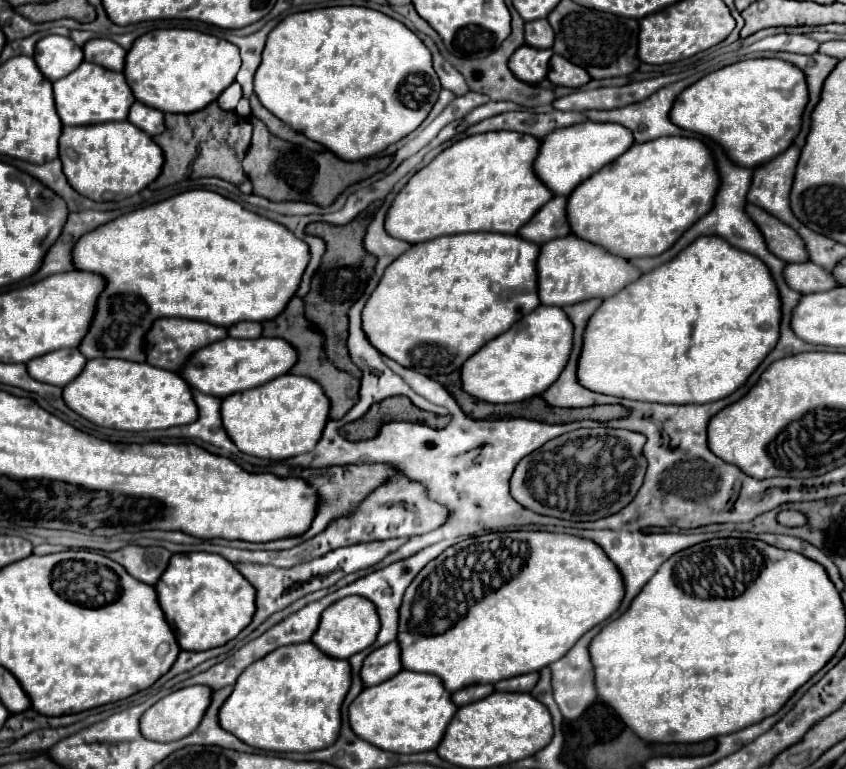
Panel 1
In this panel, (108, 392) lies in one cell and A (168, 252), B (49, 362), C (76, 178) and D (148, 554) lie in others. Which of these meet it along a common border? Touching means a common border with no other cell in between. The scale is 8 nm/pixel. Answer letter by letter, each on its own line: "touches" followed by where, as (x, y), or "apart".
A: touches (117, 358)
B: touches (77, 375)
C: apart
D: apart

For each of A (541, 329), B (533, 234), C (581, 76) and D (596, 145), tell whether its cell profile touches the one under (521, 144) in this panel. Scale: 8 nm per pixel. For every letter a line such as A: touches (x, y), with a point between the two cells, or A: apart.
A: apart
B: touches (533, 215)
C: apart
D: touches (536, 173)

